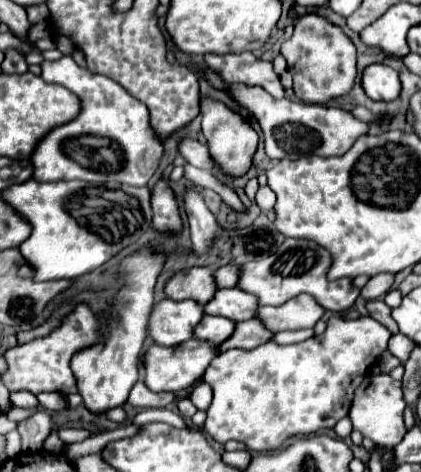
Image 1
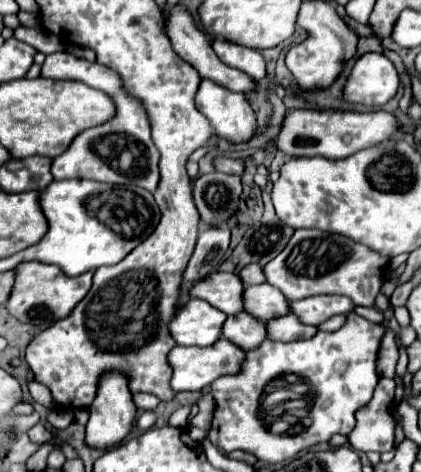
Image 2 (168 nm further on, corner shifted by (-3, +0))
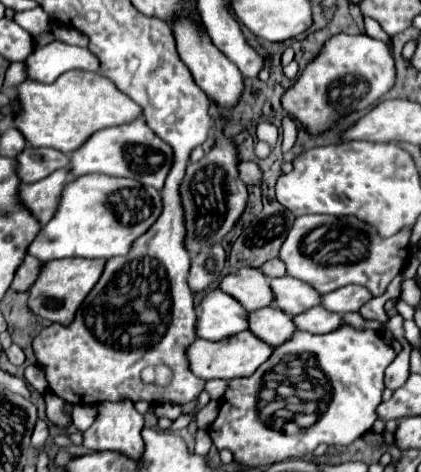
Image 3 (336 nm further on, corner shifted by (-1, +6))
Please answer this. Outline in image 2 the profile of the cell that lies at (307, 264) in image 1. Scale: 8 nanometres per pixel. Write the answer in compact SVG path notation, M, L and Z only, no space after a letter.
M302 228L296 230L286 248L264 266L264 274L266 280L280 288L292 302L318 294L342 294L352 298L356 306L374 306L388 264L390 258L382 258L368 246L362 246L346 236Z

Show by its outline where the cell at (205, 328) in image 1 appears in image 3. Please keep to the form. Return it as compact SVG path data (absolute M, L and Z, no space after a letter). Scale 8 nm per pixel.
M266 306L266 308L250 312L248 314L248 330L272 348L280 346L294 332L292 318L288 318L284 312L280 312L274 306Z

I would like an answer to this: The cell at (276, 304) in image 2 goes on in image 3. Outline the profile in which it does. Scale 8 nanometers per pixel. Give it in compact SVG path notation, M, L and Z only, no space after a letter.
M290 276L272 278L270 288L274 294L274 306L288 316L300 314L312 306L318 306L320 302L320 294L314 288L308 288L308 284Z

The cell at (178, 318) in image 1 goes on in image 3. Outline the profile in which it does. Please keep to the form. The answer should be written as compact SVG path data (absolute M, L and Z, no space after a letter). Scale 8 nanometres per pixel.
M210 290L198 308L196 320L196 336L206 340L222 340L236 332L246 330L246 310L232 300L232 296Z

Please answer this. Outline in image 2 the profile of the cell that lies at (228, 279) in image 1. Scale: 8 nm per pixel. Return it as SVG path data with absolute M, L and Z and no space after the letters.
M258 264L244 266L242 272L240 272L240 278L244 280L244 284L262 284L262 282L266 282L266 276L262 274L262 266L258 266Z

